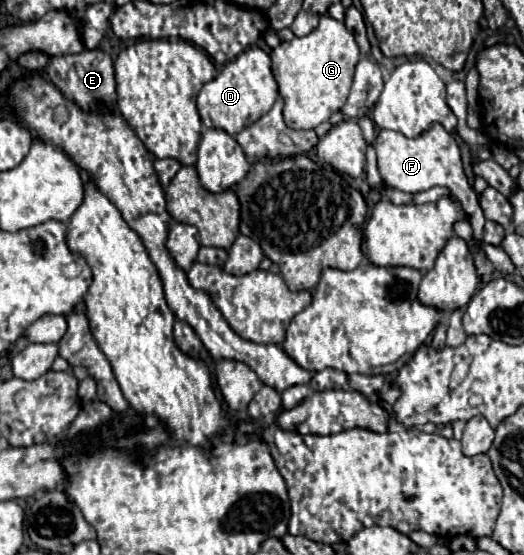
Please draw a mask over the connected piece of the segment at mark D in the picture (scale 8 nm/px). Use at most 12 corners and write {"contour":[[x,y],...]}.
{"contour":[[243,50],[207,82],[207,128],[237,134],[277,100],[271,58]]}

